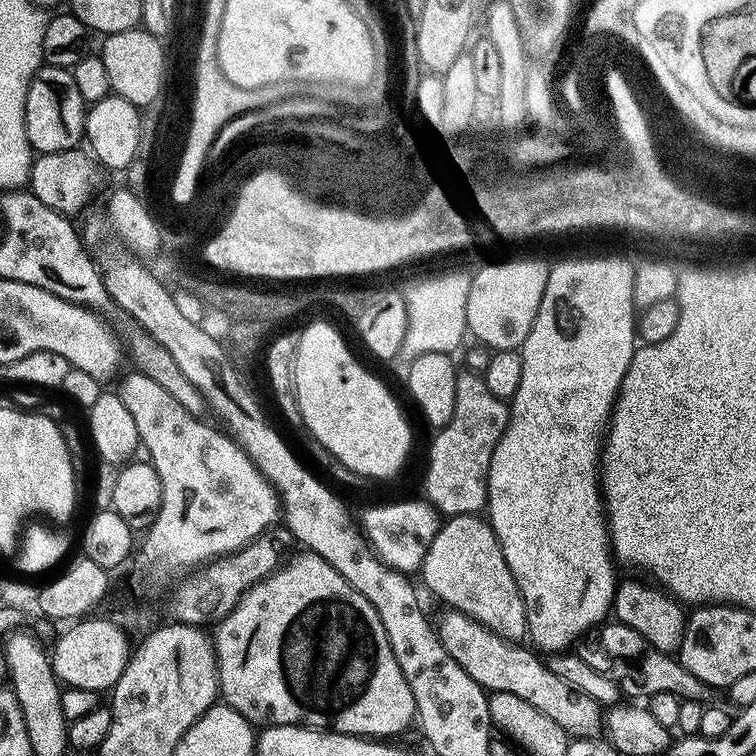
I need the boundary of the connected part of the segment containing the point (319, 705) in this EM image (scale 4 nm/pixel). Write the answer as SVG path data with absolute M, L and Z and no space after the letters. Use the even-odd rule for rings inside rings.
M300 550L293 560L285 559L272 573L256 581L240 601L226 614L226 618L219 621L214 628L214 647L216 649L216 673L220 679L219 695L223 703L228 704L242 718L249 720L253 726L271 726L274 724L298 724L321 730L345 732L348 736L363 736L365 738L396 738L408 723L417 719L414 694L399 669L398 661L390 648L390 641L386 630L378 616L378 611L370 604L346 578L338 574L329 562L324 561L312 551Z

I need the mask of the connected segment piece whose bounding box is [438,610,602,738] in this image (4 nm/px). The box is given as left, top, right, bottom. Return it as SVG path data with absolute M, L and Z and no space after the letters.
M448 610L445 613L438 623L440 642L458 666L462 666L481 687L489 693L506 691L516 694L523 701L530 702L535 710L554 719L569 737L596 738L601 735L601 705L586 694L572 691L562 678L550 674L547 663L531 647L523 648L523 643L506 640L461 612Z

